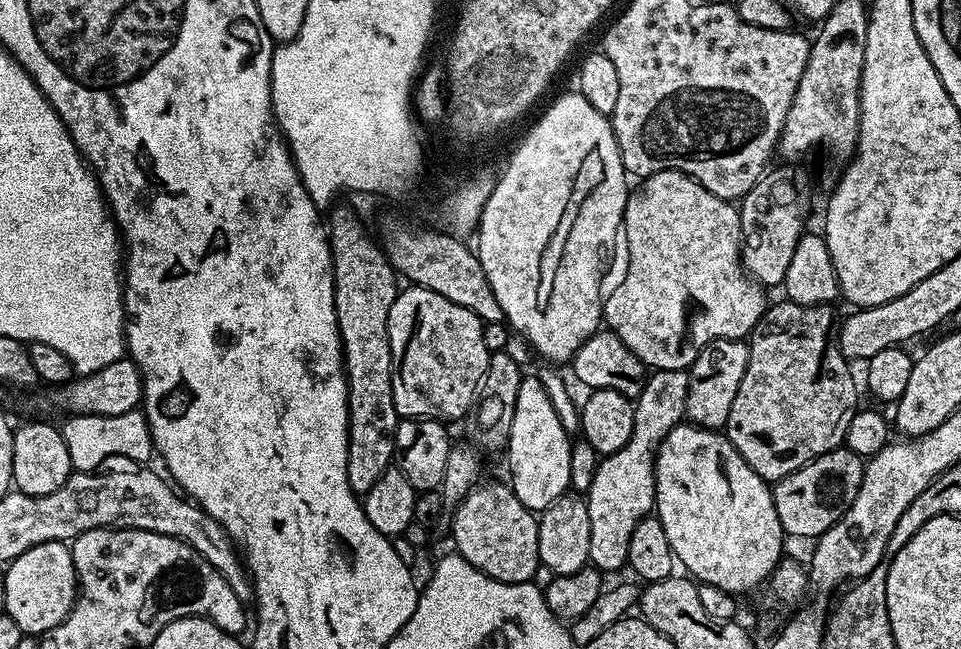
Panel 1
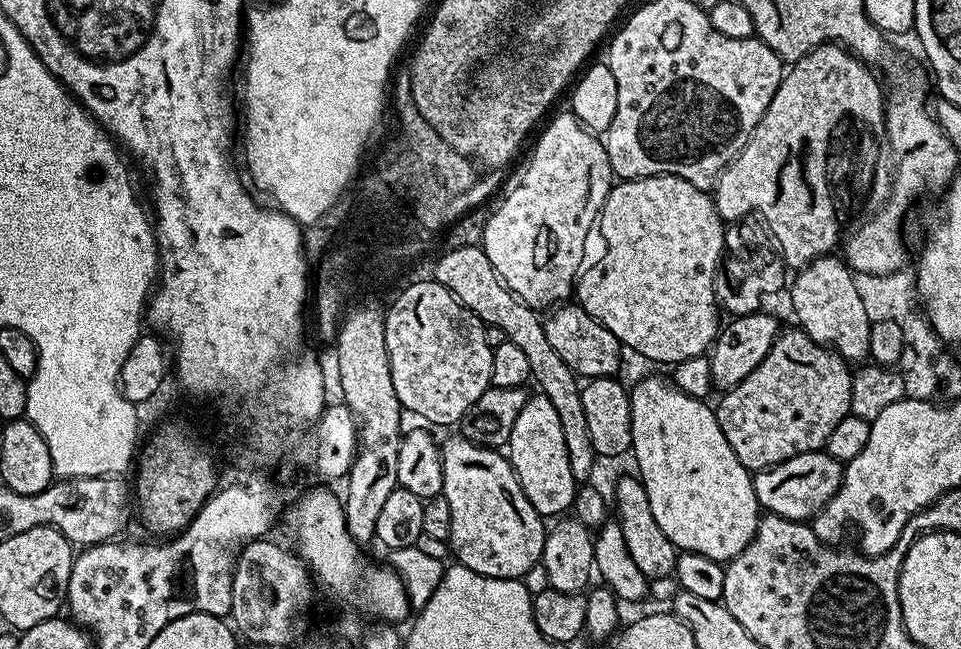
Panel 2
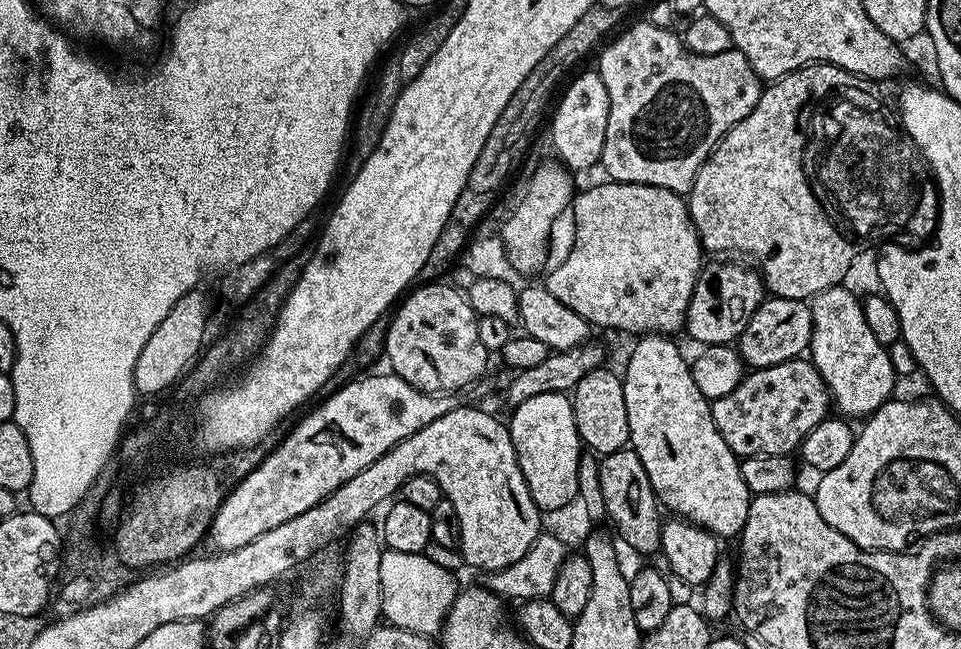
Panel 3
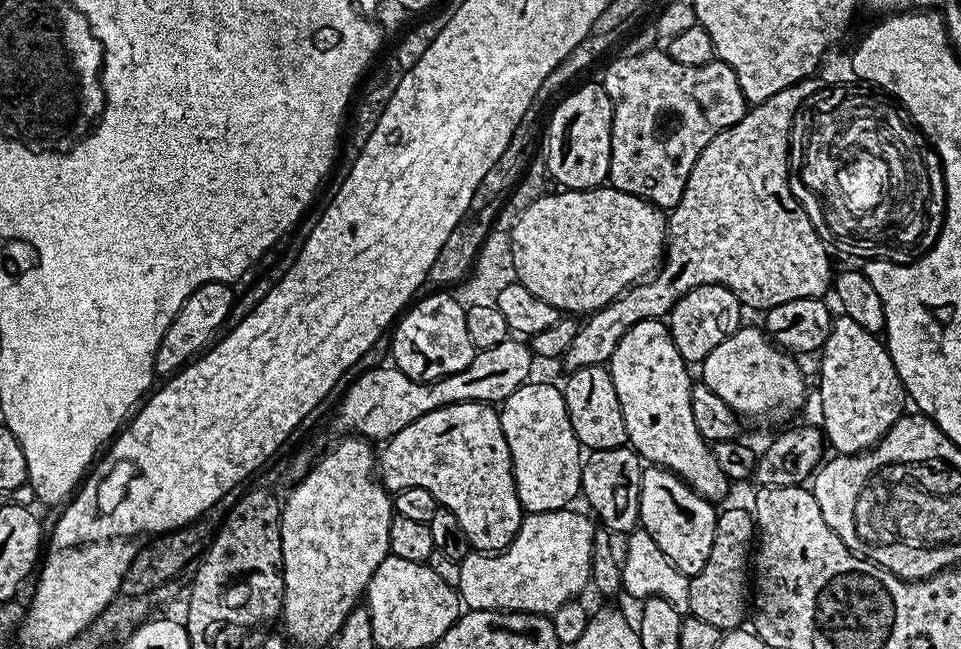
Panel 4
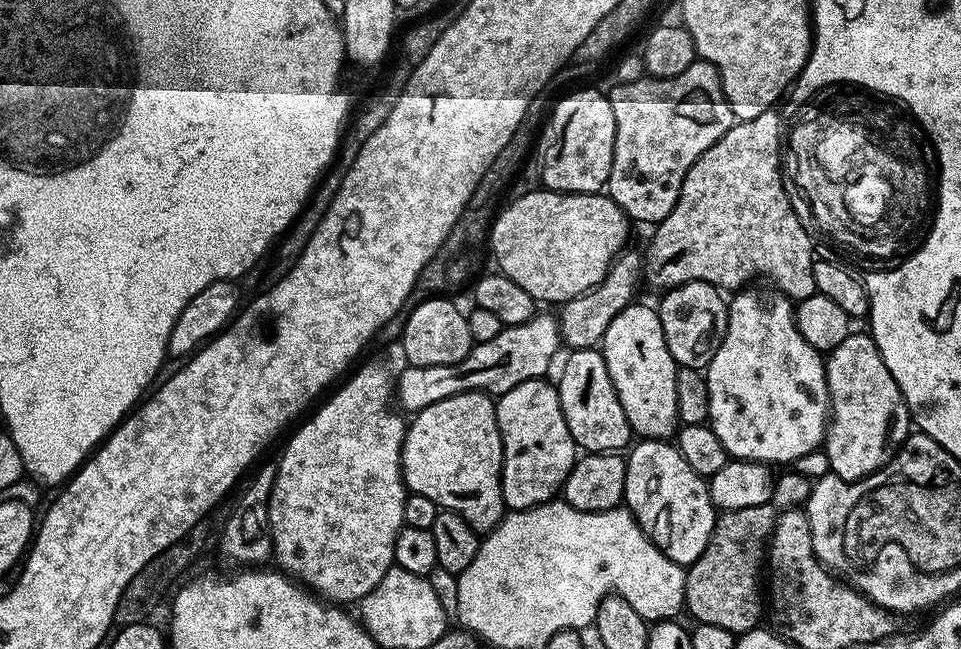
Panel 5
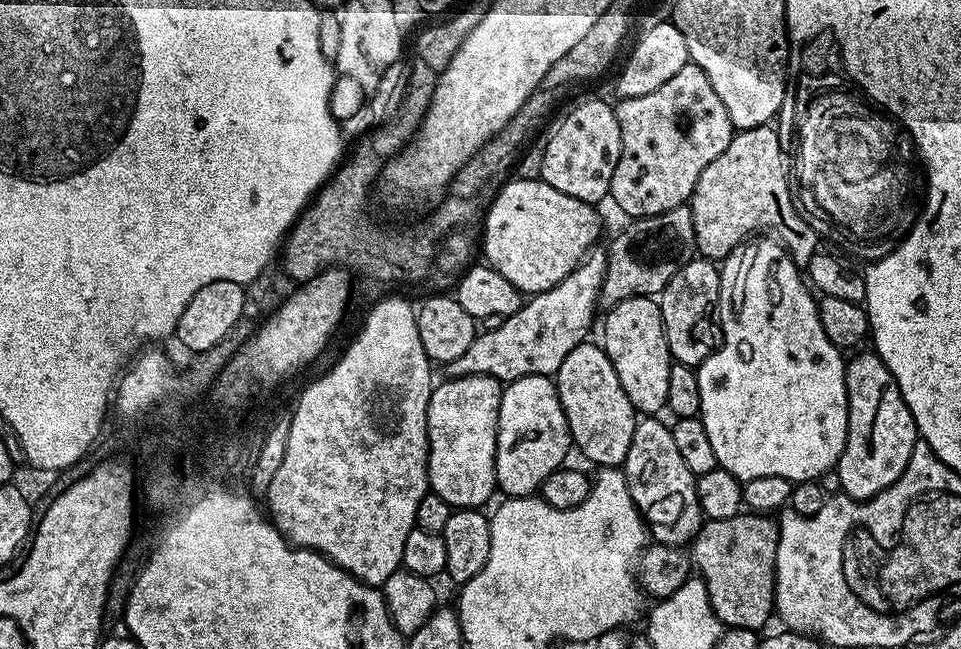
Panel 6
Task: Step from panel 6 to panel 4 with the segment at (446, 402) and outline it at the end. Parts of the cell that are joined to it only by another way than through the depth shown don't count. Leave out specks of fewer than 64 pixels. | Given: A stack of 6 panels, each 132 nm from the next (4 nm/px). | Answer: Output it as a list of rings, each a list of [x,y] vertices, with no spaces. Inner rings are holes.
[[[491,403],[447,404],[430,414],[422,414],[406,430],[398,430],[378,452],[378,479],[389,493],[410,490],[410,486],[422,486],[434,494],[437,505],[449,508],[458,518],[462,530],[466,530],[469,545],[485,554],[501,552],[515,538],[520,523],[526,515],[516,493],[516,479],[512,473],[510,446],[506,446],[506,434],[502,434],[500,413]]]

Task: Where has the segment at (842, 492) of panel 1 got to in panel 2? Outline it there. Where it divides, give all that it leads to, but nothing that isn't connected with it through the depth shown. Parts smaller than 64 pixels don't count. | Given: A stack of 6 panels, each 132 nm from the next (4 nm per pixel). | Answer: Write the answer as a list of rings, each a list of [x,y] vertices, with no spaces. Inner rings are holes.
[[[827,450],[798,454],[772,468],[764,468],[752,476],[754,494],[765,513],[811,521],[834,498],[844,481],[844,464],[835,460]]]

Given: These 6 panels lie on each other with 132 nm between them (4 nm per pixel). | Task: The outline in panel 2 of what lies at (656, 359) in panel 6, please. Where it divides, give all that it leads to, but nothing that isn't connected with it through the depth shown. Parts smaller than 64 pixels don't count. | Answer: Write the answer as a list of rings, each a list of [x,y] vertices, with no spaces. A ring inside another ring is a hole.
[[[648,376],[630,392],[634,421],[630,452],[636,455],[635,471],[644,483],[650,510],[658,526],[662,526],[662,534],[670,538],[676,549],[721,562],[733,560],[746,550],[760,525],[762,509],[754,494],[752,476],[749,469],[738,462],[738,454],[730,450],[730,442],[726,442],[726,434],[722,434],[722,426],[718,426],[715,411],[707,408],[701,397],[687,396],[675,383],[665,380]]]

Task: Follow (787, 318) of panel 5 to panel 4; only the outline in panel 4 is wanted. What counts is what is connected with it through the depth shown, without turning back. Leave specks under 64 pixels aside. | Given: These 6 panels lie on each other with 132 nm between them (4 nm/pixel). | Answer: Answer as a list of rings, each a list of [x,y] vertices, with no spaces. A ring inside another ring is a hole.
[[[741,326],[702,362],[702,382],[741,418],[765,416],[788,420],[804,404],[804,372],[795,355],[776,347],[763,331]],[[761,332],[761,333],[760,333]]]

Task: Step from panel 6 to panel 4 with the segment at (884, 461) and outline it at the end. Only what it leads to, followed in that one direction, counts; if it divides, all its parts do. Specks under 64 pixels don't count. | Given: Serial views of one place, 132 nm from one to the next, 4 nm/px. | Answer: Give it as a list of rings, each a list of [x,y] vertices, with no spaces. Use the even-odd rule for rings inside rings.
[[[840,314],[832,321],[832,329],[818,359],[820,359],[820,412],[824,415],[822,431],[825,441],[833,453],[841,456],[855,456],[867,452],[906,412],[904,384],[900,380],[898,370],[894,370],[894,362],[890,358],[885,341],[875,332],[862,330],[862,326],[854,322],[854,318]]]

